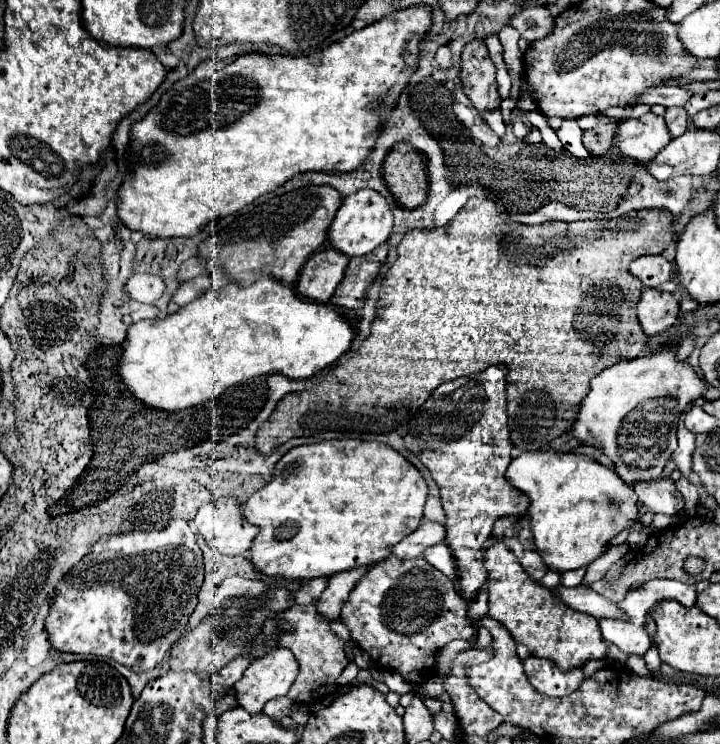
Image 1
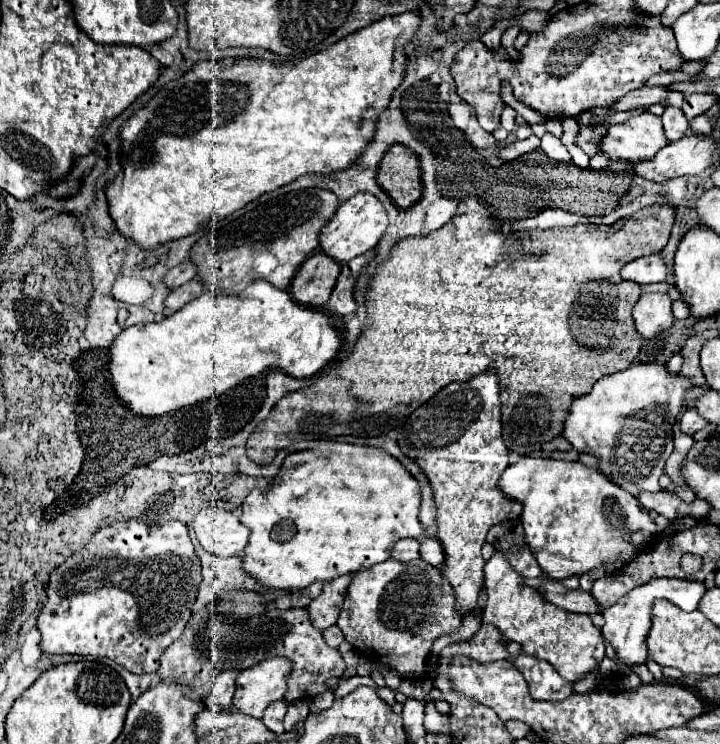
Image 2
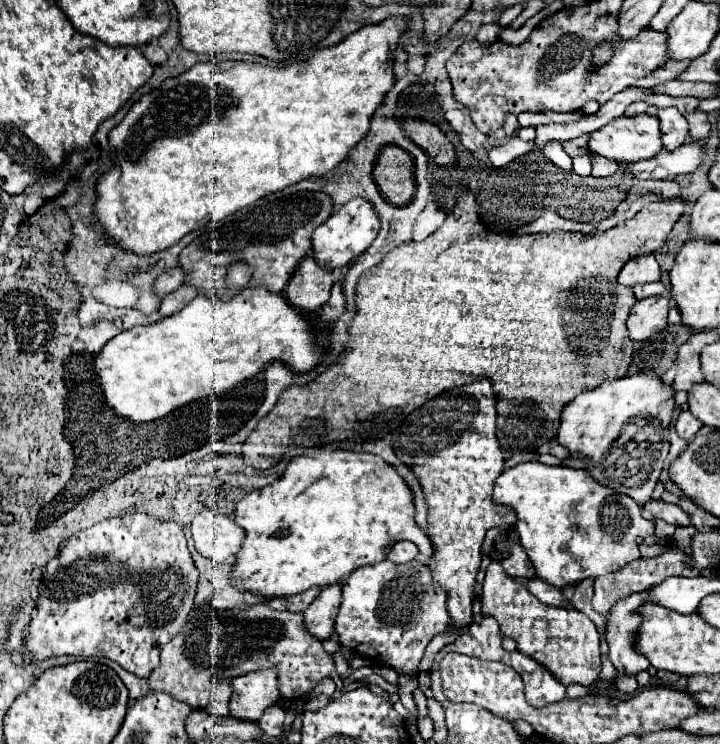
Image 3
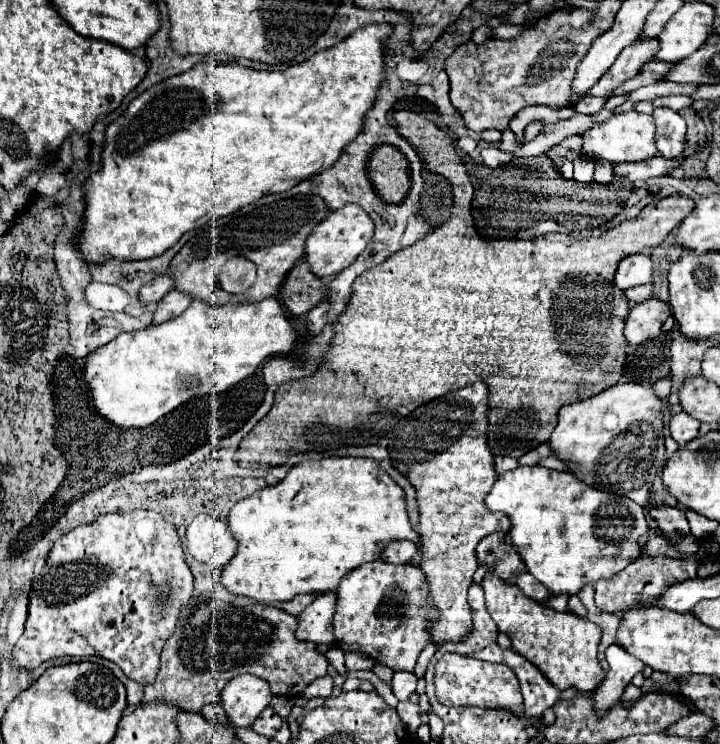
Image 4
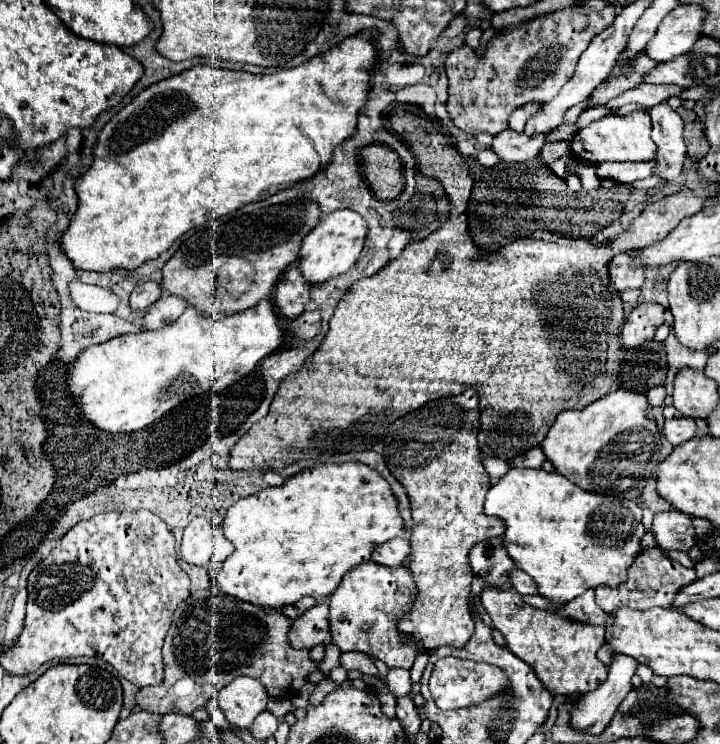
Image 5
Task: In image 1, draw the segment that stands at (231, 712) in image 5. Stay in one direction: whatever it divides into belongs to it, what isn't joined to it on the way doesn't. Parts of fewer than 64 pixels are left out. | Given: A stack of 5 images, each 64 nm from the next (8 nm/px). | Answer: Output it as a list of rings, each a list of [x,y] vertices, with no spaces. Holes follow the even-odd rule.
[[[286,648],[272,650],[268,656],[254,660],[236,682],[238,706],[250,714],[260,714],[268,700],[288,694],[296,674],[296,658]]]

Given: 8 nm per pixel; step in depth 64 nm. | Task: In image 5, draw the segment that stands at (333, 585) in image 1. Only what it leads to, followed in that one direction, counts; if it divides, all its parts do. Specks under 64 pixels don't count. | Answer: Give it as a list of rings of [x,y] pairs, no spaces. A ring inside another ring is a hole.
[[[324,598],[292,622],[292,628],[288,632],[288,642],[292,648],[300,650],[312,648],[316,644],[330,644],[330,632],[326,630],[326,610],[328,598]]]

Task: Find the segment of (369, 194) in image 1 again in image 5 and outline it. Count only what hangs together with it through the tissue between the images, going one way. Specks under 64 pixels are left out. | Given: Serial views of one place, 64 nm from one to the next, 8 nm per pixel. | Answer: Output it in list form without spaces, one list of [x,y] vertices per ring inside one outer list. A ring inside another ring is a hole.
[[[338,210],[334,214],[328,214],[320,218],[318,226],[304,236],[302,246],[300,246],[300,272],[304,280],[310,286],[322,284],[330,278],[336,278],[352,268],[356,264],[362,248],[364,248],[364,238],[366,238],[366,222],[362,222],[360,214],[354,214],[354,210]]]

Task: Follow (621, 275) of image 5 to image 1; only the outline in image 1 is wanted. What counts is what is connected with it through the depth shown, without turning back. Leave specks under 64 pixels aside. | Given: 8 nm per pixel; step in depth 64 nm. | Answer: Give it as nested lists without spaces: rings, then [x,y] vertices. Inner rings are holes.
[[[640,256],[630,262],[628,272],[636,276],[646,288],[654,288],[670,280],[672,264],[664,256]]]

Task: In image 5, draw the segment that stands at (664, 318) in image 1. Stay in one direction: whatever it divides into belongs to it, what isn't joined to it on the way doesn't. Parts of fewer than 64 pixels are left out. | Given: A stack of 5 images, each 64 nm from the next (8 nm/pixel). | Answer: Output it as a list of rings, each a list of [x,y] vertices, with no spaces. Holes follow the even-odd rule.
[[[640,304],[636,306],[626,324],[622,326],[622,346],[624,348],[638,348],[644,342],[654,338],[654,332],[660,324],[664,324],[664,308],[658,304]]]

